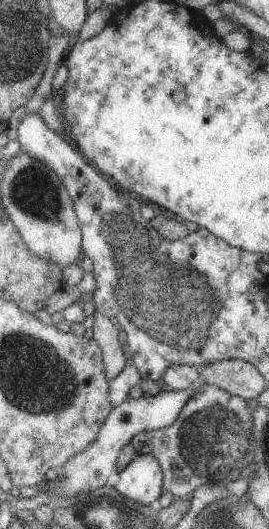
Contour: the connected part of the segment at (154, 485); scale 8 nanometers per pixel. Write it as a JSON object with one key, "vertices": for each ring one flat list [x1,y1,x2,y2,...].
{"vertices":[[140,451,126,466,122,472,119,473,119,482,115,486,122,496,127,499,132,499,135,503,143,505,156,505,163,490,163,470,160,466,159,460,148,451]]}

